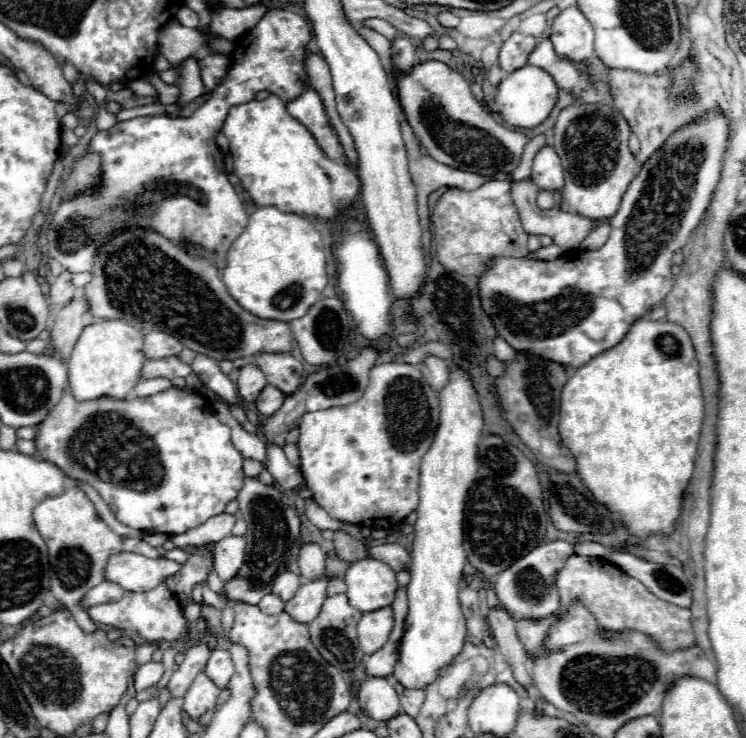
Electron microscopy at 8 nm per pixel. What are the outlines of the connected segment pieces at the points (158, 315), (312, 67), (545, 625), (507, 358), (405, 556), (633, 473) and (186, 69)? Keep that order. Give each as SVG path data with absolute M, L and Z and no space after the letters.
M147 229L125 231L113 237L97 253L93 265L93 281L85 287L85 297L99 319L123 319L133 325L141 325L143 331L161 329L173 333L185 347L203 353L215 361L235 361L241 357L253 357L259 353L289 353L293 347L293 333L289 323L275 319L261 319L247 309L243 309L227 291L219 269L207 257L189 255L183 247L173 245L159 233L149 233Z
M309 53L305 57L305 71L309 75L311 87L323 99L327 117L329 117L331 125L335 127L337 135L339 135L339 141L341 141L341 145L345 149L345 155L347 155L347 161L351 165L357 165L357 151L355 151L355 145L353 145L353 137L349 135L347 127L343 125L343 121L339 119L339 113L335 109L335 91L333 91L333 85L331 85L331 73L329 73L329 67L327 67L325 59L321 55L317 55L317 53Z
M547 617L545 621L519 621L517 623L517 635L519 641L525 645L529 657L537 657L541 653L543 647L543 637L549 629L549 625L555 621L557 617Z
M497 337L497 339L495 339L495 357L497 357L499 361L503 361L503 363L511 363L511 361L515 361L517 353L515 353L515 349L513 349L505 339Z
M383 543L383 545L375 545L375 547L367 547L367 553L373 559L387 563L393 571L401 571L409 563L409 553L399 543Z
M641 317L615 347L575 369L561 391L559 433L563 445L575 455L577 475L589 485L597 501L621 515L629 533L637 537L671 533L679 517L681 495L693 473L703 423L703 393L697 371L691 337L681 325Z
M189 57L185 59L179 67L177 67L177 85L181 87L181 97L179 97L179 103L185 105L185 103L191 103L193 99L201 97L205 93L205 87L203 87L203 81L201 81L201 75L199 75L199 61L195 57Z

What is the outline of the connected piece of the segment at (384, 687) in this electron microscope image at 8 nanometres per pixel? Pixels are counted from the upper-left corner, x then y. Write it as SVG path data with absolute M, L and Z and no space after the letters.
M369 677L359 689L359 705L365 715L377 721L389 721L401 713L397 691L389 679Z

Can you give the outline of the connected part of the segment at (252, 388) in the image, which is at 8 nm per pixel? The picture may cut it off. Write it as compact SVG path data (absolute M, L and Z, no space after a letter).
M249 363L249 365L239 369L237 387L239 387L239 397L245 403L253 403L265 385L267 385L265 375L255 363Z

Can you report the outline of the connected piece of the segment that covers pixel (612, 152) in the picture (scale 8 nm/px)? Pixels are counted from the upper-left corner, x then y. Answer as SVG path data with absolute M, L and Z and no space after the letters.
M573 103L565 109L561 109L557 123L553 127L553 149L561 159L563 171L565 171L565 185L561 189L561 211L575 211L583 217L593 217L595 221L605 221L613 217L613 213L619 209L621 197L625 189L629 187L629 181L637 175L639 163L635 155L629 149L629 125L625 117L607 103Z

